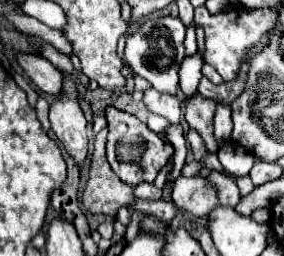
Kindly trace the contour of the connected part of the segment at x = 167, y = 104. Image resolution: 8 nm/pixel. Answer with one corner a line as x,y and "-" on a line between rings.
148,89
144,93
144,103
146,103
146,107
152,113
162,115
170,123
178,123
180,121
182,107
180,107
180,101
174,95
166,95
166,93
158,93
154,89

